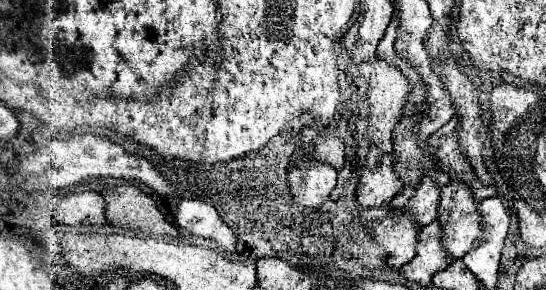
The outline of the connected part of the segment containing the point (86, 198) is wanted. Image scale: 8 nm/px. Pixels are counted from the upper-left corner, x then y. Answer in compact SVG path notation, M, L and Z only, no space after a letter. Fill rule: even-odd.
M66 193L56 201L56 219L64 225L106 225L106 201L100 193Z

